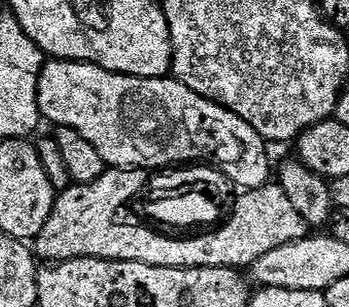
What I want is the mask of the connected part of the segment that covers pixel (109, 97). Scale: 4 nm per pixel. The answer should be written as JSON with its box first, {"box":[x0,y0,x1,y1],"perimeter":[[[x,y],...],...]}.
{"box":[38,59,274,190],"perimeter":[[[49,59],[45,63],[40,81],[38,82],[38,106],[40,107],[41,117],[45,121],[48,120],[52,126],[56,128],[69,128],[70,130],[78,130],[78,134],[82,134],[82,138],[86,138],[86,142],[90,142],[90,146],[94,146],[94,150],[98,150],[98,154],[102,154],[105,165],[109,169],[114,168],[143,168],[145,170],[168,170],[173,166],[188,166],[193,162],[207,162],[215,167],[217,171],[232,180],[235,187],[240,190],[251,190],[261,188],[264,184],[269,183],[274,168],[268,165],[268,148],[269,145],[254,130],[254,126],[247,124],[242,118],[224,108],[220,104],[216,104],[212,100],[208,100],[205,96],[200,96],[194,90],[190,90],[185,84],[181,84],[175,78],[142,78],[141,76],[127,76],[126,74],[118,74],[117,72],[107,72],[104,68],[100,68],[96,64],[84,64],[81,60],[53,60]]]}

